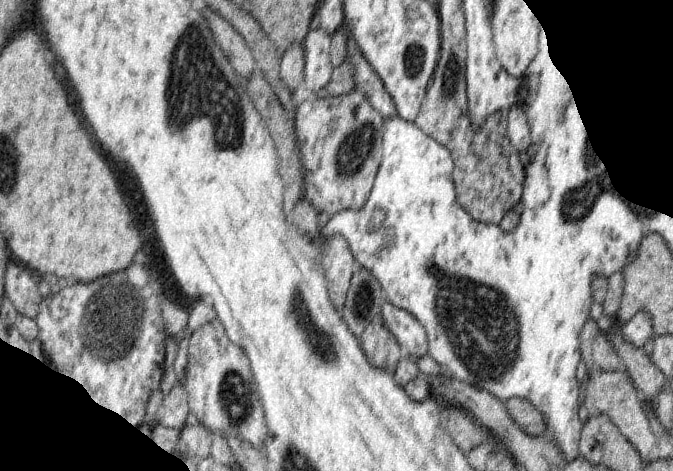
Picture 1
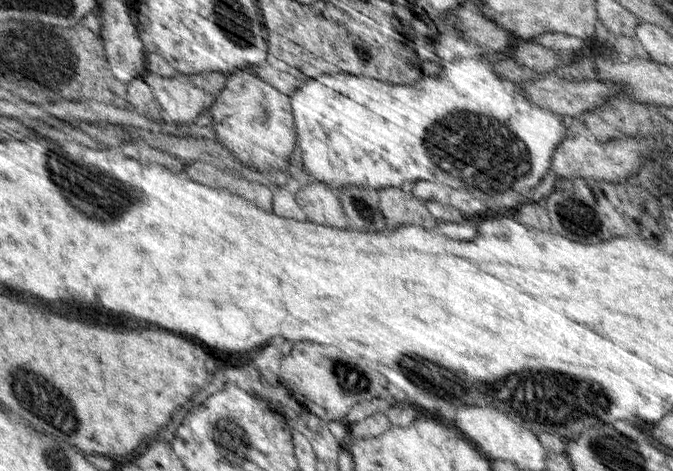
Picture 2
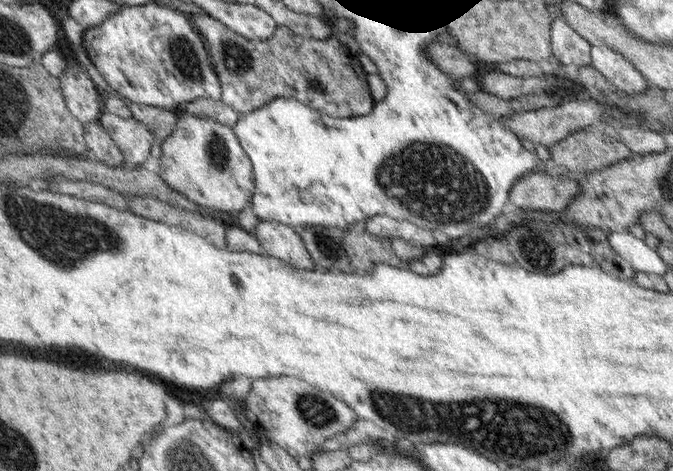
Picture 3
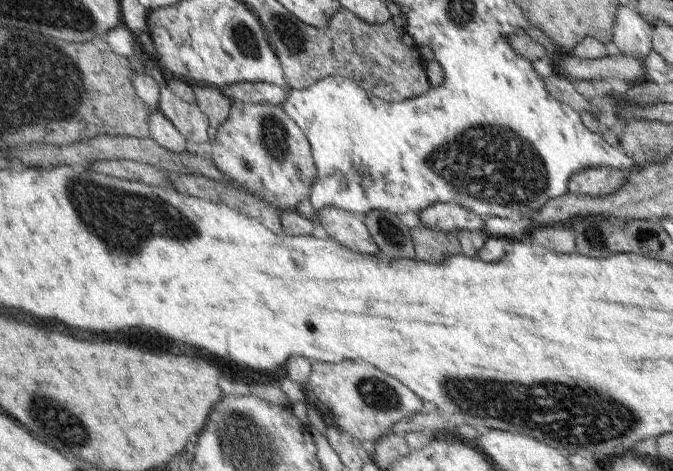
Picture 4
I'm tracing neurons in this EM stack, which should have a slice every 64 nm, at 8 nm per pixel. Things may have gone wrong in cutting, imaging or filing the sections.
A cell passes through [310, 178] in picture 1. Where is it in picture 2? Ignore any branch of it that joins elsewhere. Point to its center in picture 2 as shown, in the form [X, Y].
[253, 119]

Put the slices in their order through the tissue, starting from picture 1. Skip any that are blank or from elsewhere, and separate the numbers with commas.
1, 4, 3, 2

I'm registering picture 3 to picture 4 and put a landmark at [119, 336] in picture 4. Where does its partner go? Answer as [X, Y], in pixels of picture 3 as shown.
[63, 358]

